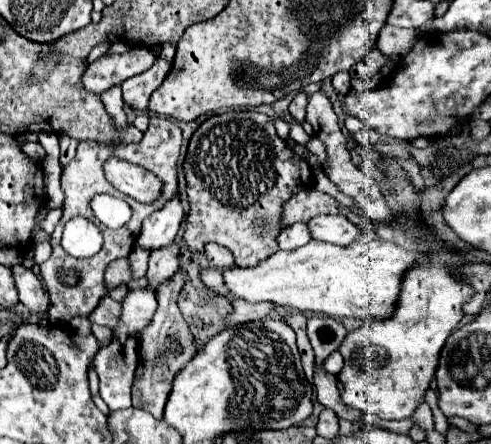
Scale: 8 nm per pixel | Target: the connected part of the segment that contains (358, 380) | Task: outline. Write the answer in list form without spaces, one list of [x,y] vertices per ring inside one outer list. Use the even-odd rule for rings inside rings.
[[[454,251],[432,253],[430,263],[414,265],[414,269],[410,269],[410,273],[404,277],[402,293],[400,293],[396,311],[390,319],[384,319],[376,325],[372,321],[346,335],[346,339],[338,347],[338,351],[344,357],[344,367],[338,373],[338,379],[344,385],[340,393],[342,403],[366,415],[378,415],[382,419],[392,421],[392,419],[410,417],[416,411],[416,407],[424,401],[424,393],[430,387],[430,381],[438,369],[438,357],[444,347],[444,341],[464,317],[462,305],[474,295],[470,285],[460,283],[458,279],[450,275],[452,265],[460,265],[460,253],[454,253]]]

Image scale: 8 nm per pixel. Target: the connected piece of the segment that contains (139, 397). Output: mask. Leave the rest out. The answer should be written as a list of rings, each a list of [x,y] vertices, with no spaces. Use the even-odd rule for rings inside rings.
[[[178,271],[176,277],[172,277],[162,289],[158,289],[158,309],[148,323],[148,327],[142,329],[142,335],[138,339],[138,367],[132,383],[132,407],[140,407],[154,415],[156,419],[162,419],[166,399],[172,391],[172,381],[176,373],[198,353],[198,343],[192,337],[180,309],[176,307],[176,297],[182,289],[184,273]]]

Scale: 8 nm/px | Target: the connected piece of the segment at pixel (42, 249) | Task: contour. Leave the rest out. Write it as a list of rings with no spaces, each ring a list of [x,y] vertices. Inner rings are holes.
[[[42,241],[42,243],[34,245],[34,261],[36,261],[38,265],[42,265],[42,263],[50,257],[50,253],[52,253],[52,247],[50,247],[48,241]]]

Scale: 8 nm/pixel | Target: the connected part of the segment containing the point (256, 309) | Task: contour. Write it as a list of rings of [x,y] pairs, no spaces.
[[[228,295],[228,301],[232,305],[232,313],[226,317],[228,325],[238,325],[246,321],[258,321],[266,319],[270,311],[274,311],[274,305],[270,303],[248,303],[242,299],[236,299],[234,295]]]

